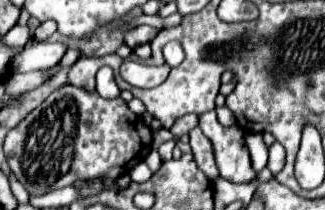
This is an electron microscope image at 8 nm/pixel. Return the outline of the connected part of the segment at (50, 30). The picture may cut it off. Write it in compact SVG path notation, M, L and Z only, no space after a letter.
M46 20L46 22L42 22L36 30L34 30L34 40L48 40L52 34L56 32L56 24L54 24L54 20Z

